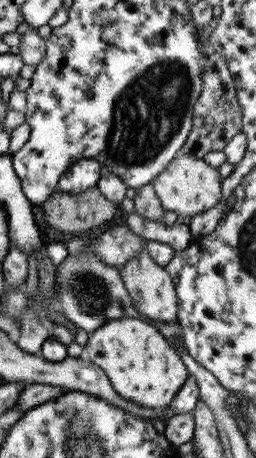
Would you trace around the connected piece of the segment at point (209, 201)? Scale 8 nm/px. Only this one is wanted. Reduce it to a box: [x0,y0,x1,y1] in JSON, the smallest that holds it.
[153,154,222,216]

